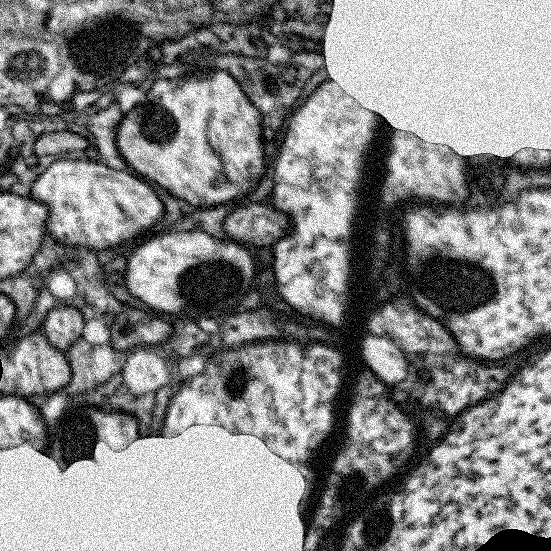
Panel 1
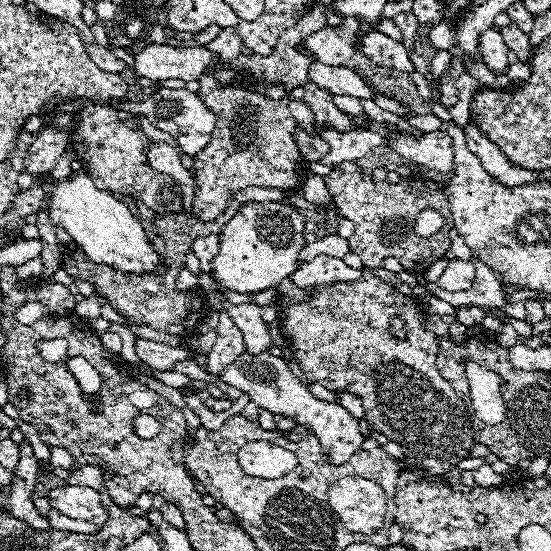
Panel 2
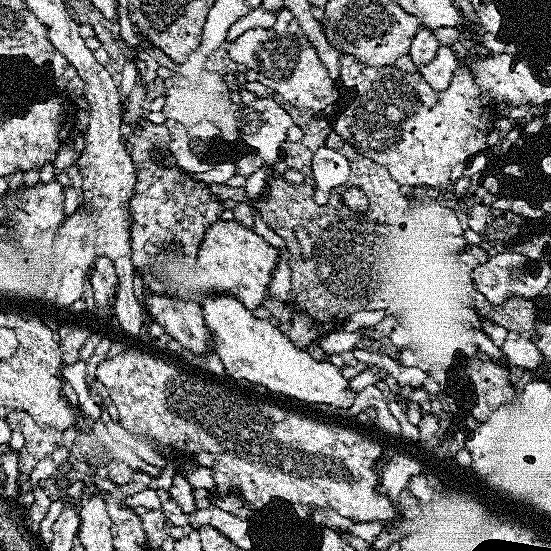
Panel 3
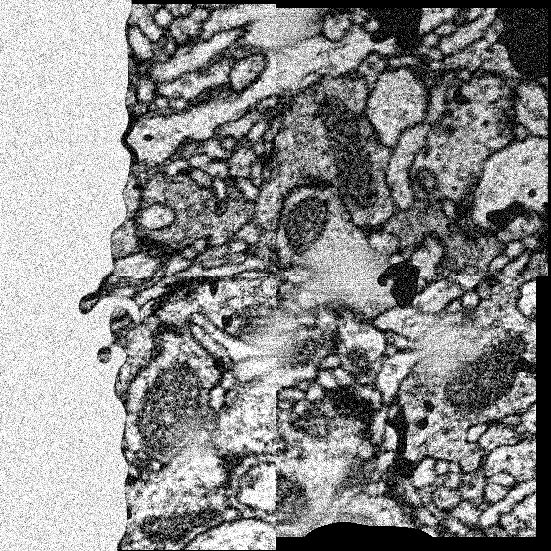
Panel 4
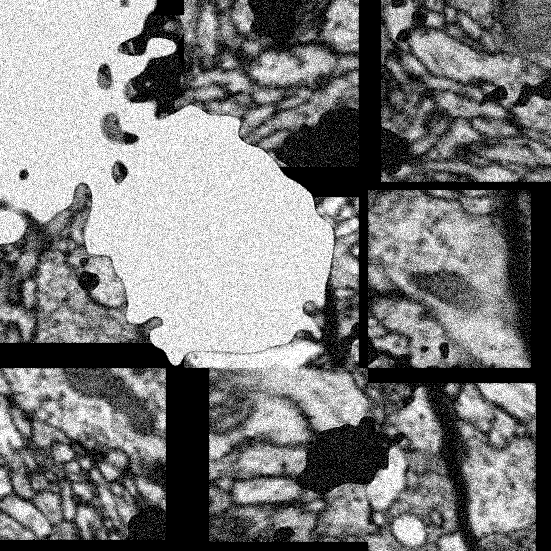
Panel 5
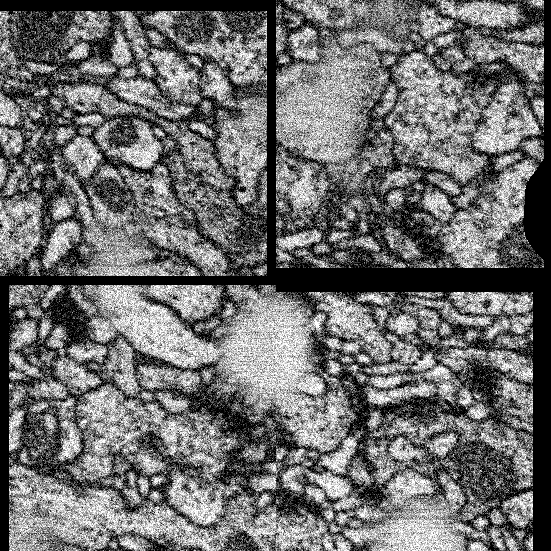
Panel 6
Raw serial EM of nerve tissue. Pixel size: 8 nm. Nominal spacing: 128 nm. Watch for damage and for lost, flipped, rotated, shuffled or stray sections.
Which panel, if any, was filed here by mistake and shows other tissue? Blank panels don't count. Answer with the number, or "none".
1

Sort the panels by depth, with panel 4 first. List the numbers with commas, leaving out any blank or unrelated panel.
4, 2, 6, 3, 5

